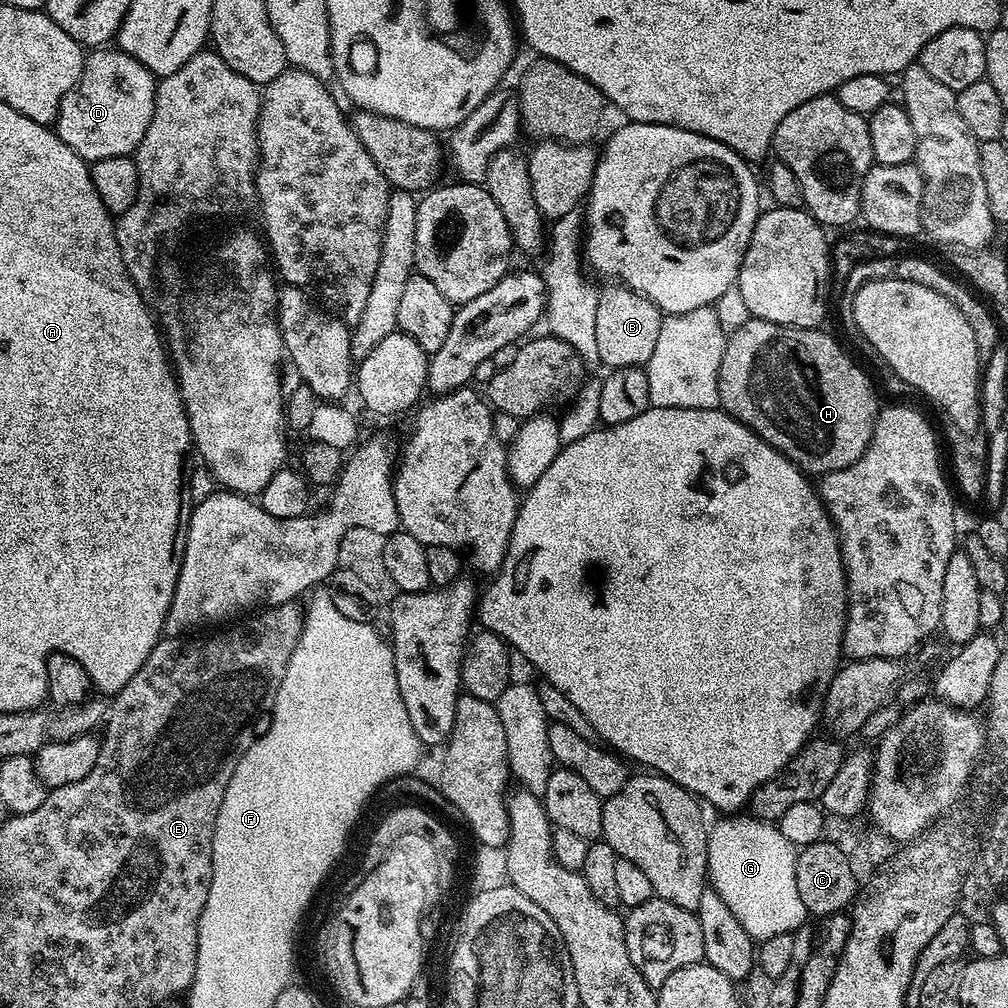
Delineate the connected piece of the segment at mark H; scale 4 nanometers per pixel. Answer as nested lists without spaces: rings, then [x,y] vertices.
[[[750,318],[746,322],[746,326],[742,326],[725,339],[722,366],[718,370],[720,408],[731,414],[738,422],[746,424],[750,431],[761,436],[770,446],[774,446],[774,450],[778,450],[786,458],[794,461],[800,467],[801,472],[805,474],[813,474],[812,472],[823,474],[834,470],[842,470],[856,462],[868,448],[870,438],[874,434],[876,414],[882,407],[881,401],[876,401],[876,392],[872,389],[871,378],[844,353],[843,346],[830,333],[824,331],[820,328],[791,328],[774,322]]]

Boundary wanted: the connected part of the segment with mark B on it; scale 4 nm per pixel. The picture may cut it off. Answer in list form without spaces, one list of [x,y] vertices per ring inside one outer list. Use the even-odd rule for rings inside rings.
[[[616,282],[608,287],[612,288],[603,289],[597,298],[595,337],[598,338],[600,363],[608,370],[646,366],[650,354],[654,354],[658,330],[662,330],[664,316],[660,307],[623,283]]]

